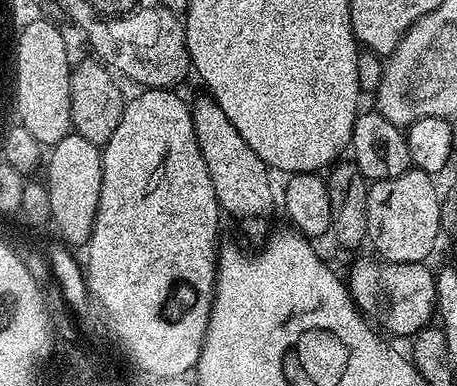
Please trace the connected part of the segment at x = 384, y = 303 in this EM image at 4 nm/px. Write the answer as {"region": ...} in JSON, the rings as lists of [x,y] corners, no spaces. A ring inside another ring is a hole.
{"region":[[[358,260],[350,268],[348,275],[348,287],[350,297],[354,300],[358,311],[363,314],[378,312],[385,331],[391,337],[406,336],[413,338],[421,328],[427,327],[430,320],[435,319],[438,299],[436,298],[435,269],[420,264],[392,264],[389,262],[377,262],[369,264],[366,260]]]}

